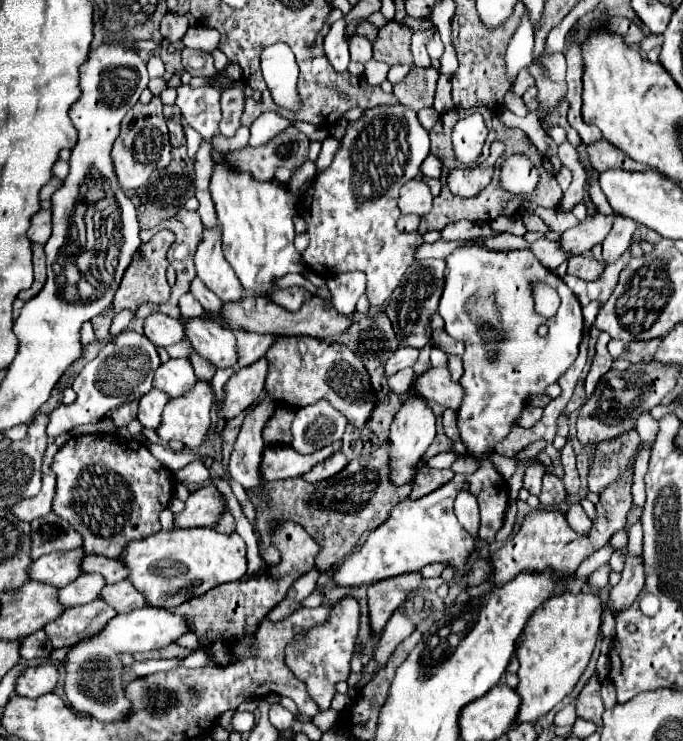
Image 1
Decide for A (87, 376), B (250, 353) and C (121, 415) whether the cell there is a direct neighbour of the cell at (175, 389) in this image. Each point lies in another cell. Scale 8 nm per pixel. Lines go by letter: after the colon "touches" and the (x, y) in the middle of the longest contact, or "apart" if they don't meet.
A: touches (154, 374)
B: apart
C: apart

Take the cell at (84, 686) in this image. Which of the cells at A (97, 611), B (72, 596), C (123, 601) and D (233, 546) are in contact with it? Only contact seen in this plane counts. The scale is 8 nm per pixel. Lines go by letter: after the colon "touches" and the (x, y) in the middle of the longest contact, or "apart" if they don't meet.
A: touches (95, 633)
B: apart
C: touches (132, 610)
D: touches (158, 608)

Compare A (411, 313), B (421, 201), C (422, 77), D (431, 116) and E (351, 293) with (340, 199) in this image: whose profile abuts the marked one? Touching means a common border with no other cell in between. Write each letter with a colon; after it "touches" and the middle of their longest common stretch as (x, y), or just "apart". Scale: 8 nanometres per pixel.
A: touches (399, 282)
B: touches (399, 194)
C: touches (408, 106)
D: touches (420, 122)
E: touches (352, 271)

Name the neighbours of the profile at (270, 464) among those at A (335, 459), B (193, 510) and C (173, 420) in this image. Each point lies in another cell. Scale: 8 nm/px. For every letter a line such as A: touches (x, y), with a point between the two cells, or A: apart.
A: touches (320, 461)
B: apart
C: apart

